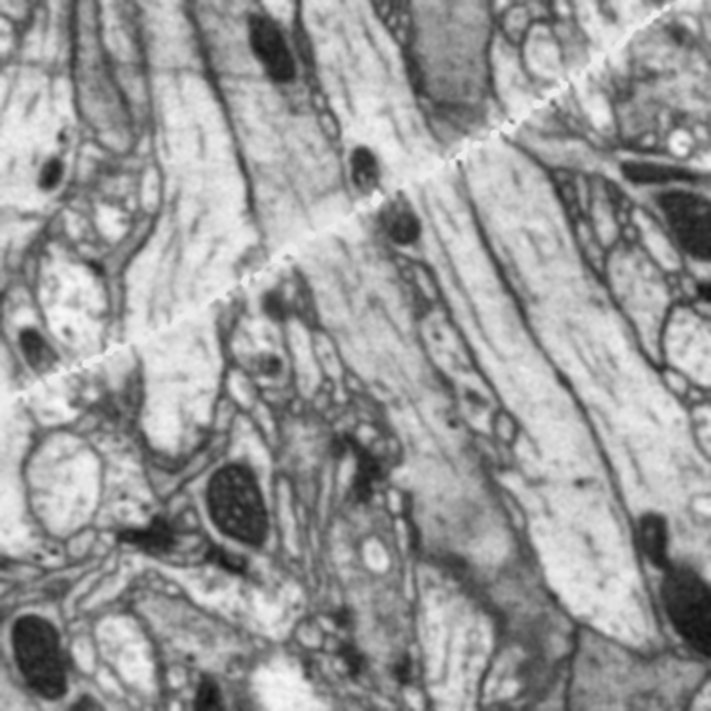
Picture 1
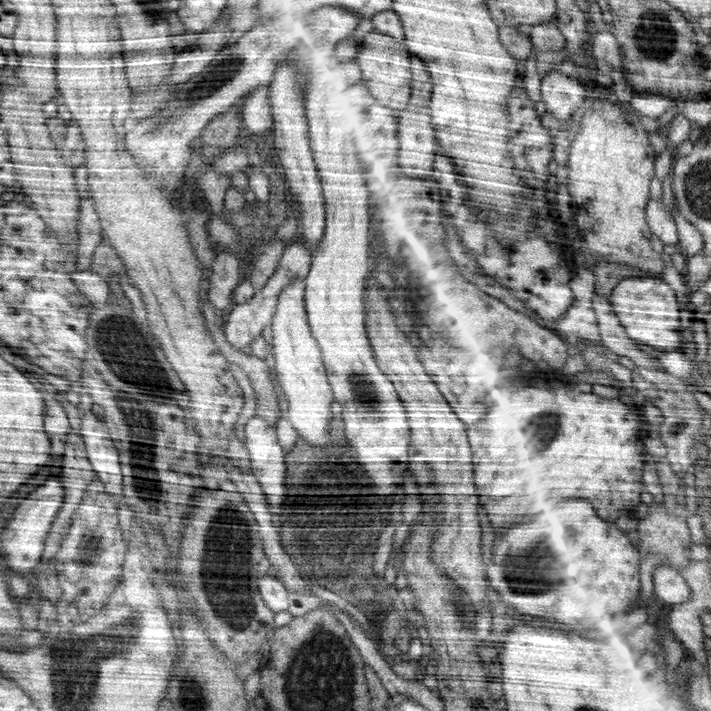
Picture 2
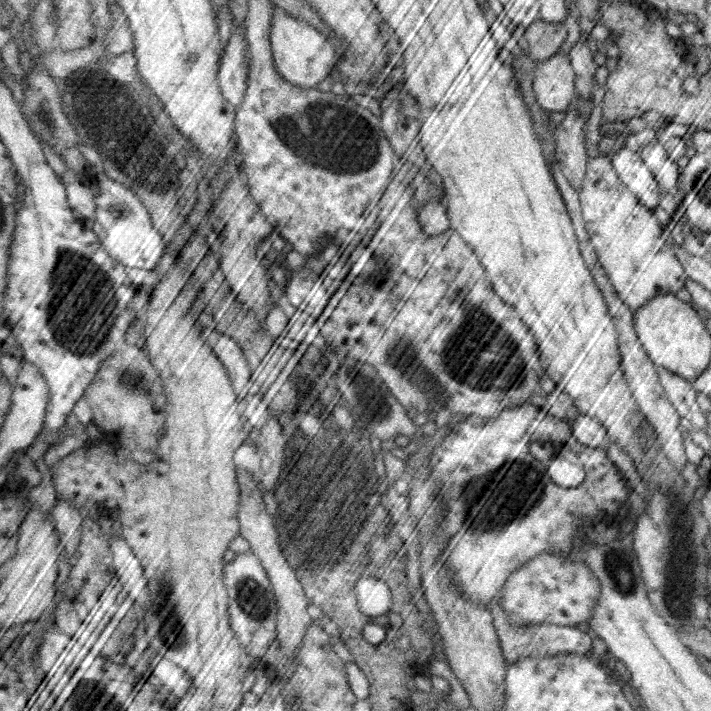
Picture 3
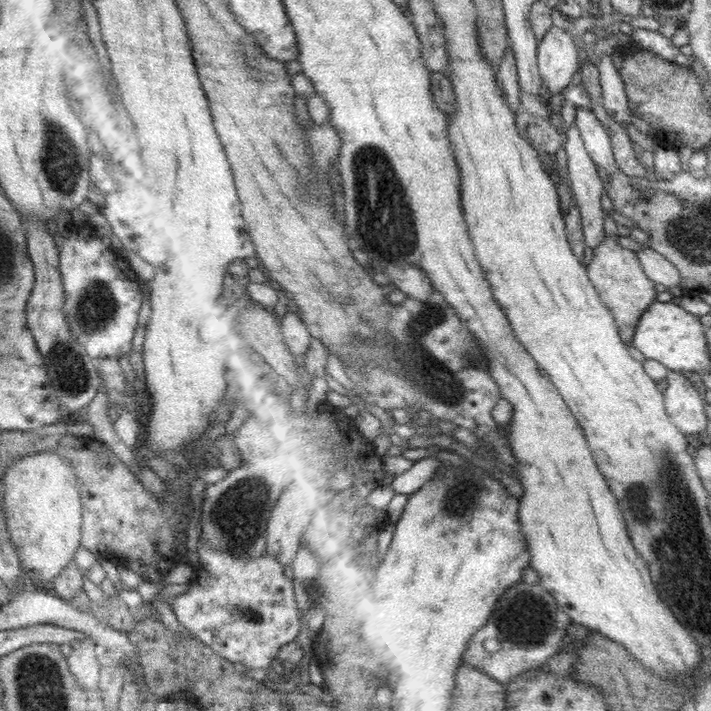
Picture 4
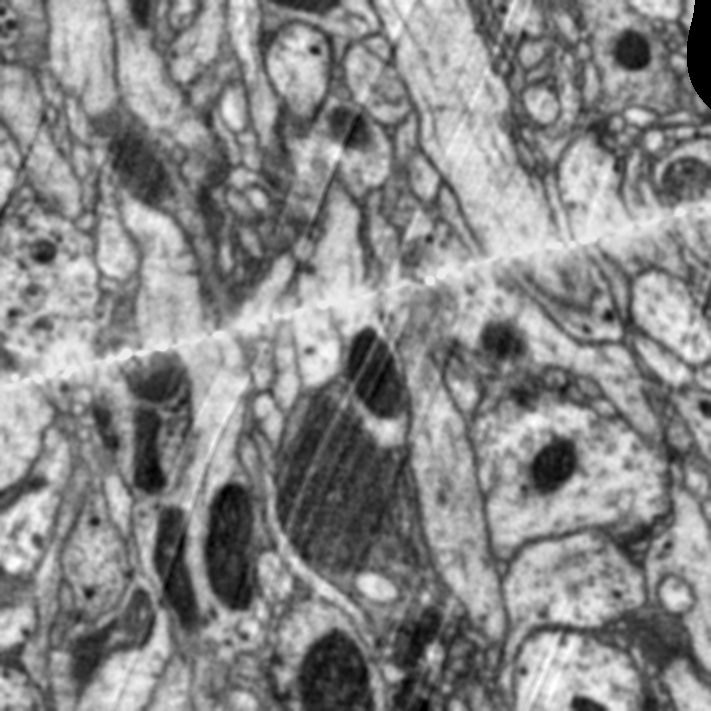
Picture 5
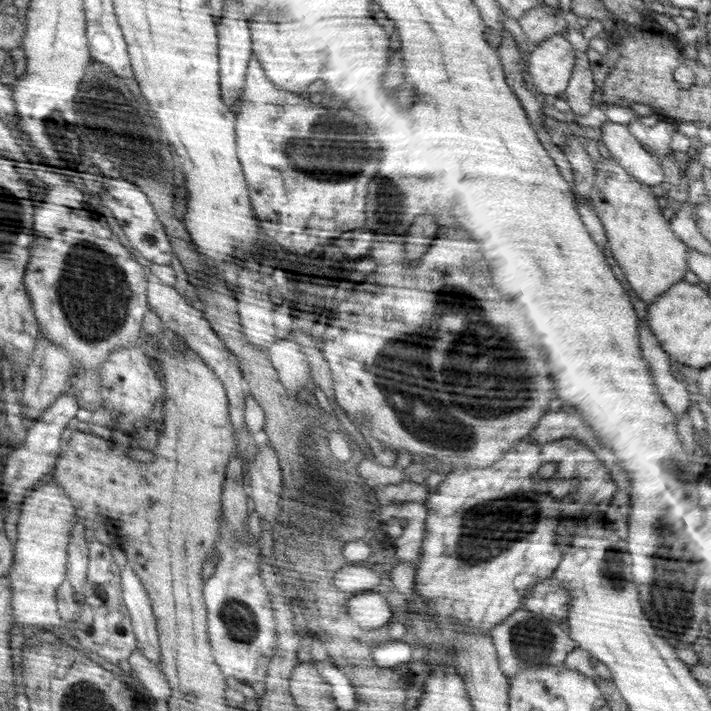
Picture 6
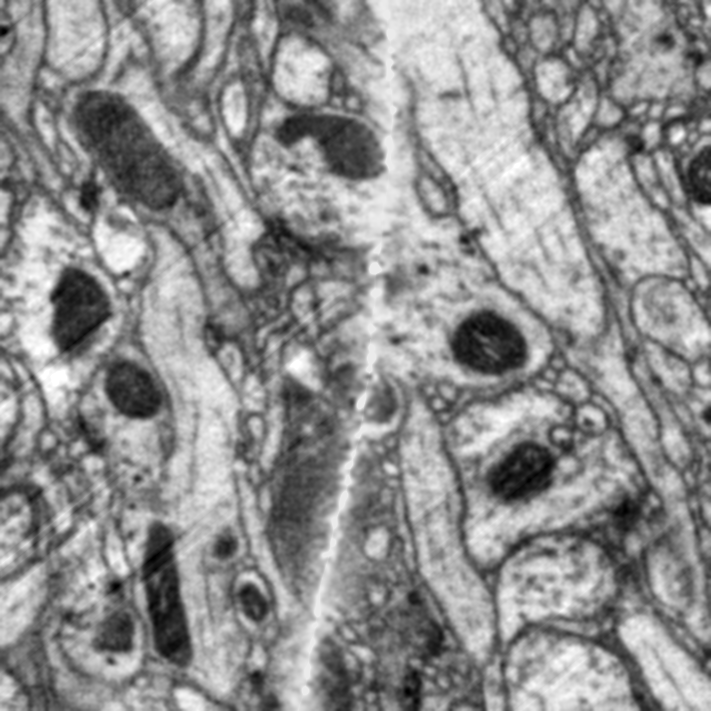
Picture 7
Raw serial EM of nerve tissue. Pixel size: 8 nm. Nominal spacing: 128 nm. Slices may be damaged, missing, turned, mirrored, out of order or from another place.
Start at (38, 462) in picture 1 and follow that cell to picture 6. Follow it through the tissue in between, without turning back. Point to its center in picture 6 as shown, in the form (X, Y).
(48, 517)

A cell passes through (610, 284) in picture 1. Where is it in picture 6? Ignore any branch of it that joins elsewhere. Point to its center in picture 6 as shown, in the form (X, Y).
(653, 257)

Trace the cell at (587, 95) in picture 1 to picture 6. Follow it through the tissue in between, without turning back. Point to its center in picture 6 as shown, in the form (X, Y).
(625, 150)

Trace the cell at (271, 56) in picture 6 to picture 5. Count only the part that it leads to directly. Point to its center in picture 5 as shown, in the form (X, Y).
(298, 60)

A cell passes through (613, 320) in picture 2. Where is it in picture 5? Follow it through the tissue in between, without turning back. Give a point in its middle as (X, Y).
(672, 374)

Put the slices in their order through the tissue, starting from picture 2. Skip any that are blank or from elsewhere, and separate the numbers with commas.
2, 5, 7, 3, 6, 4, 1

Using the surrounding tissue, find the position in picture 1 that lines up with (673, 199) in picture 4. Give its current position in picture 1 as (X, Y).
(686, 179)

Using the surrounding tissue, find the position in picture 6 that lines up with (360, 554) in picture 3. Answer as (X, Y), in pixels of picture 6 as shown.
(357, 573)

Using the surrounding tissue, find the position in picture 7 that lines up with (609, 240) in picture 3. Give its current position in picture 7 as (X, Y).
(610, 229)

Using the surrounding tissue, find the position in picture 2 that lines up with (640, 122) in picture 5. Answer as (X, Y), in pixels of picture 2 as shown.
(664, 115)

